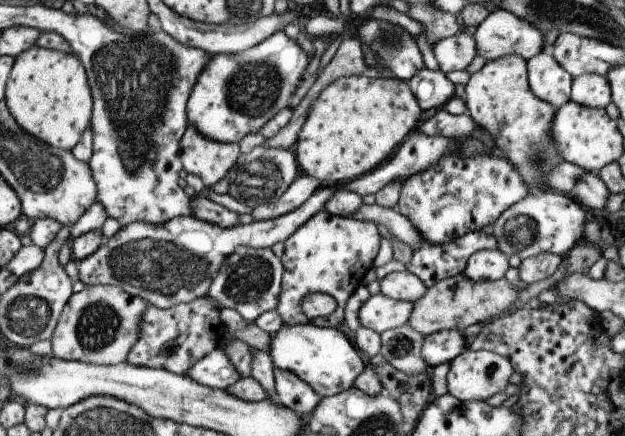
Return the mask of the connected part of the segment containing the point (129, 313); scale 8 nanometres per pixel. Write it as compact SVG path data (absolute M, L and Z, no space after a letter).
M84 285L83 289L79 292L73 293L63 306L57 319L56 325L52 330L50 336L50 345L52 346L51 356L63 359L64 361L77 361L80 363L91 363L96 365L116 365L126 360L129 349L133 346L133 343L137 340L138 331L140 330L140 324L142 323L142 316L146 307L146 302L142 301L139 297L131 296L124 293L118 286L115 285Z

